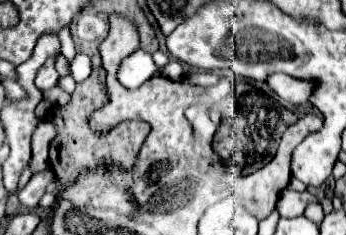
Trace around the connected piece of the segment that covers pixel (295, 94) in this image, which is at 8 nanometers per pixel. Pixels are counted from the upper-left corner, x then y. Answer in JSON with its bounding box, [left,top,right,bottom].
[267,72,317,104]

